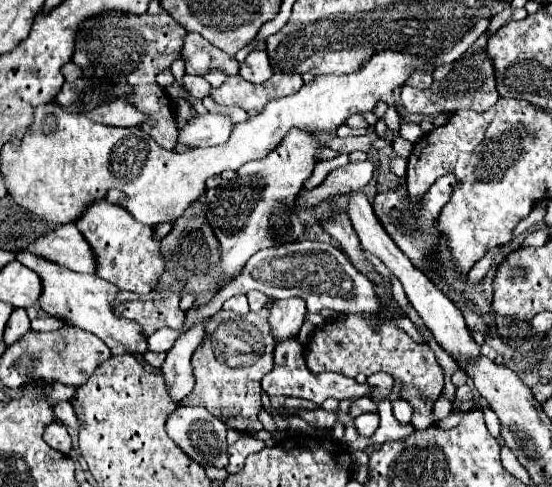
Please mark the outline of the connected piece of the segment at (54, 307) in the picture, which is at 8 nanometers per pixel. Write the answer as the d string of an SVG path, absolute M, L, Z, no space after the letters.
M20 253L16 259L22 265L26 265L28 269L32 269L34 273L38 273L38 277L42 279L42 295L40 295L38 303L48 315L60 317L74 327L80 327L88 333L98 335L114 355L122 355L122 353L142 354L148 349L148 339L144 337L142 327L136 321L122 319L114 313L114 307L118 305L116 295L120 291L116 285L96 277L94 273L92 275L72 273L70 269L64 269L56 263L44 261L42 257L34 257L30 253Z

